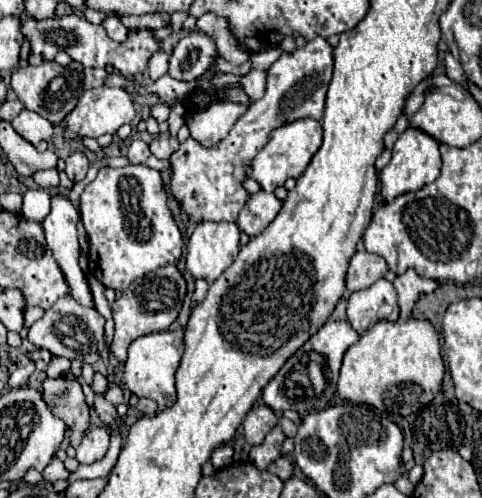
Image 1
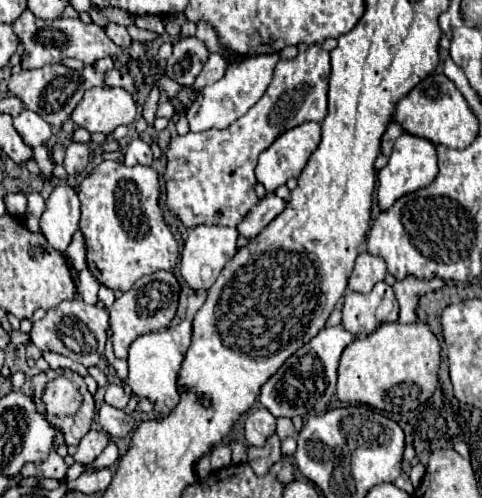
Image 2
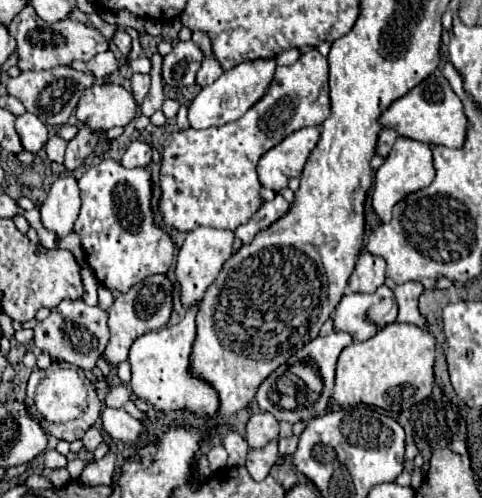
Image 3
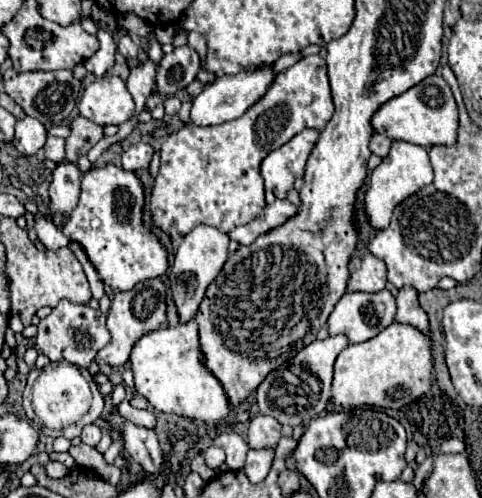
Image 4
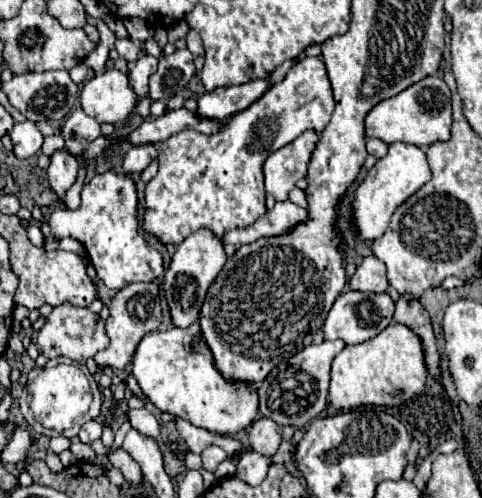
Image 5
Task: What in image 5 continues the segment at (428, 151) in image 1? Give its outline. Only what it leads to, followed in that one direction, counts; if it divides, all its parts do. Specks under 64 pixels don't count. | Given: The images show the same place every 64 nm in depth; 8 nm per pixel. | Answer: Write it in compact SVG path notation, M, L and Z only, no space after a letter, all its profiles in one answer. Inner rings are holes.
M396 142L388 146L388 154L380 158L366 174L366 178L358 184L352 198L352 222L358 230L358 240L376 240L380 238L394 214L394 210L408 200L418 188L422 188L432 178L426 154L422 148L414 144Z

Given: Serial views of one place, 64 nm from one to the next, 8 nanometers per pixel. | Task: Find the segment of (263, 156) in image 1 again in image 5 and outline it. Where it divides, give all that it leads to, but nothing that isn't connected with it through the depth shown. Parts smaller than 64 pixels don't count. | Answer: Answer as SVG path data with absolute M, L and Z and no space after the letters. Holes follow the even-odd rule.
M306 130L296 140L268 156L264 164L268 194L272 194L276 200L288 200L290 190L300 178L306 176L306 168L316 148L316 142L318 134L314 130Z

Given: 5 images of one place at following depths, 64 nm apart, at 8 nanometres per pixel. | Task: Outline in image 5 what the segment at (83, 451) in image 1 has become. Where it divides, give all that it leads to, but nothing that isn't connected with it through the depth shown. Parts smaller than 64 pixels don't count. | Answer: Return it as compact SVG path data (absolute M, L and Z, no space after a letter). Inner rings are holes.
M88 420L86 424L82 424L82 428L80 428L80 432L78 432L78 438L80 438L80 442L84 442L84 444L90 444L90 442L98 440L100 436L102 436L102 426L100 426L96 420Z

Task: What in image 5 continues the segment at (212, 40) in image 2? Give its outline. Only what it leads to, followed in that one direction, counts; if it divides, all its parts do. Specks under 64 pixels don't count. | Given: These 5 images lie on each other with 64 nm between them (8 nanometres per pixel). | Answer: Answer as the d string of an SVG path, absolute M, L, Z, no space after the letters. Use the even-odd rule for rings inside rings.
M190 30L190 32L188 32L188 36L186 36L186 42L188 42L188 50L190 50L192 54L196 54L196 56L204 56L202 40L200 40L200 36L198 36L194 30Z

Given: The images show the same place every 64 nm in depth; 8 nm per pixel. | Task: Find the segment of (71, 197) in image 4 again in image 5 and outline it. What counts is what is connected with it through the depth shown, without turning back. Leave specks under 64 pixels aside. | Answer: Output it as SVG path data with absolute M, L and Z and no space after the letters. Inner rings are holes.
M66 148L56 150L50 156L50 166L48 166L46 172L48 172L50 188L60 198L64 198L64 192L76 182L76 176L78 176L78 158L72 156Z

